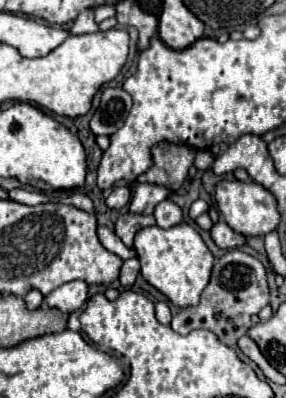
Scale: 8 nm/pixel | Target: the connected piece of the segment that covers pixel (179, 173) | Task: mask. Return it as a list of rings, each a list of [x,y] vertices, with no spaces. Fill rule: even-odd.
[[[162,143],[152,149],[152,155],[154,155],[154,167],[148,173],[140,175],[138,183],[156,183],[176,193],[182,187],[188,169],[194,163],[196,151],[186,145]]]

